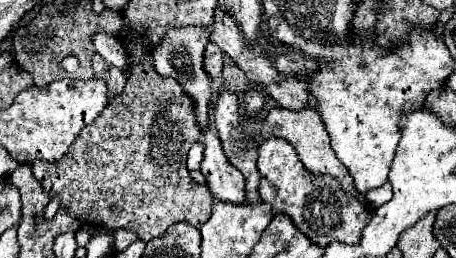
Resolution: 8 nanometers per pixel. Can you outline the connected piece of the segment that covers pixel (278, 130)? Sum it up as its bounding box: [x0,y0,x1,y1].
[266,106,364,198]

